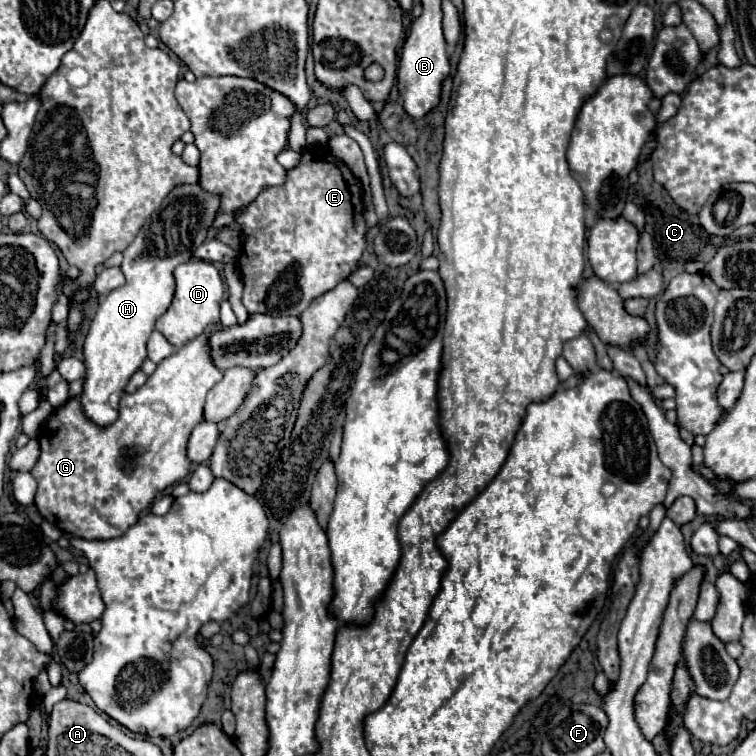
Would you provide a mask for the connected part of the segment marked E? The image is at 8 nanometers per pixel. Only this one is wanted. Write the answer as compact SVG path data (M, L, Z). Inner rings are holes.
M308 147L302 151L300 165L288 171L284 185L268 187L248 205L242 215L236 217L242 225L242 233L246 235L236 267L244 283L242 303L250 315L300 315L316 297L334 289L356 269L366 247L360 191L358 179L344 165L344 161L334 157L328 149Z

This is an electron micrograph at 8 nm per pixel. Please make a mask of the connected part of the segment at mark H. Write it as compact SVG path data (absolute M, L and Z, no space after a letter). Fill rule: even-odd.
M194 185L174 187L162 205L144 223L134 243L124 251L122 273L126 283L108 293L90 323L84 341L86 381L82 391L84 413L100 425L110 425L118 417L118 401L134 371L146 359L146 341L156 319L166 313L174 299L174 269L192 259L192 253L204 243L220 211L220 197Z

